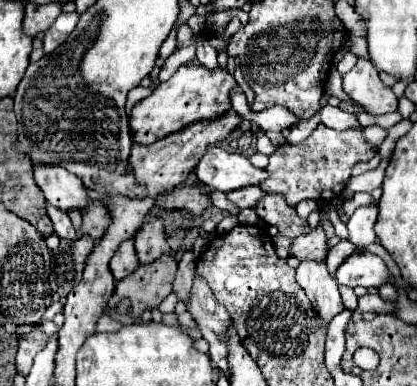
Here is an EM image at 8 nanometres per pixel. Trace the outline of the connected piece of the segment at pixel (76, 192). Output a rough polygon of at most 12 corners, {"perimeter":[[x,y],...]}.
{"perimeter":[[35,166],[47,202],[65,214],[83,212],[91,198],[61,166]]}

